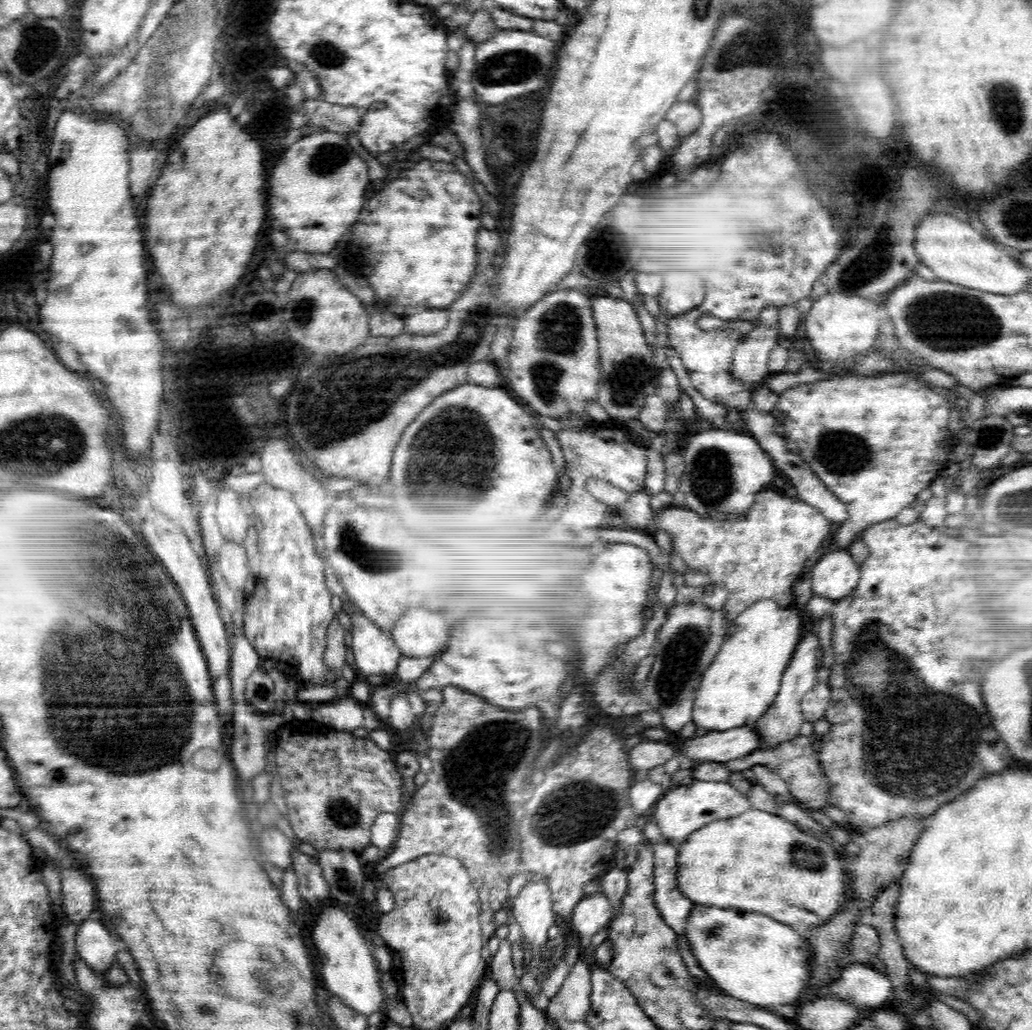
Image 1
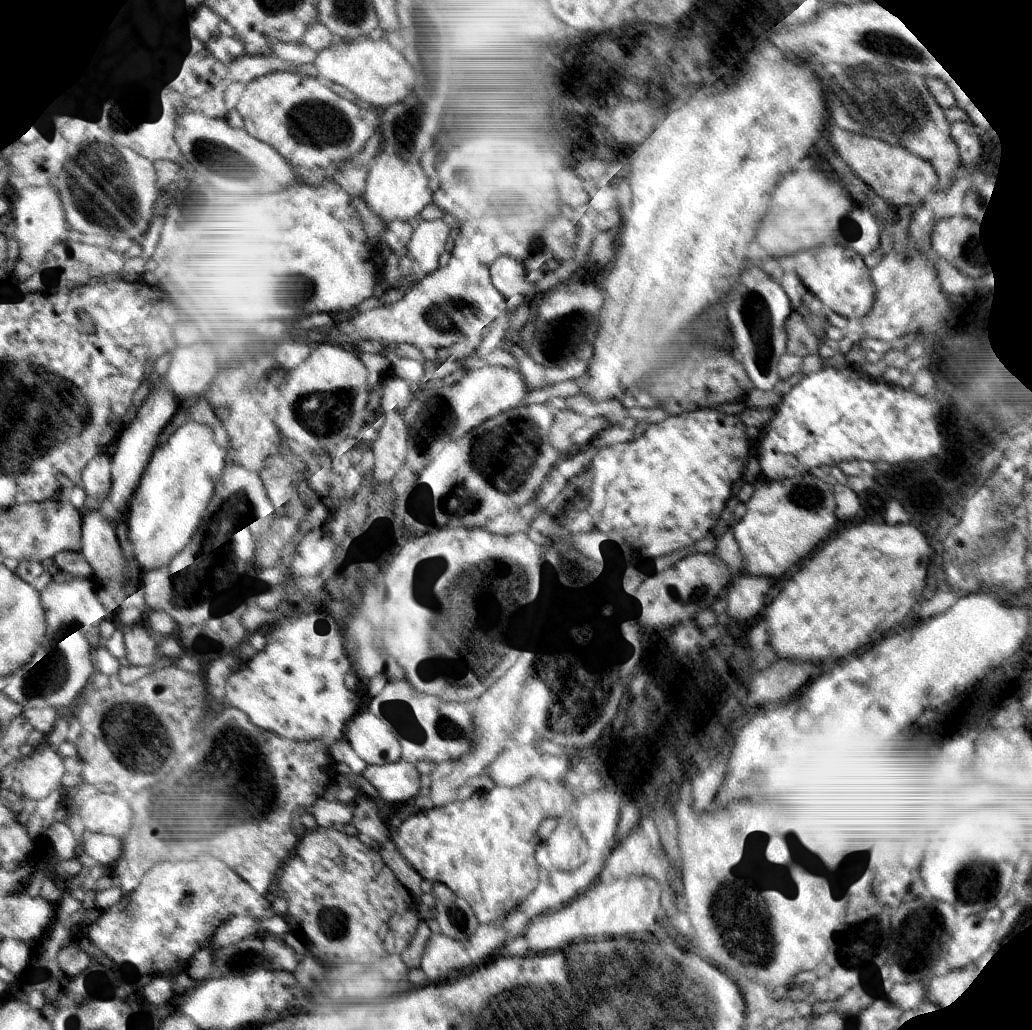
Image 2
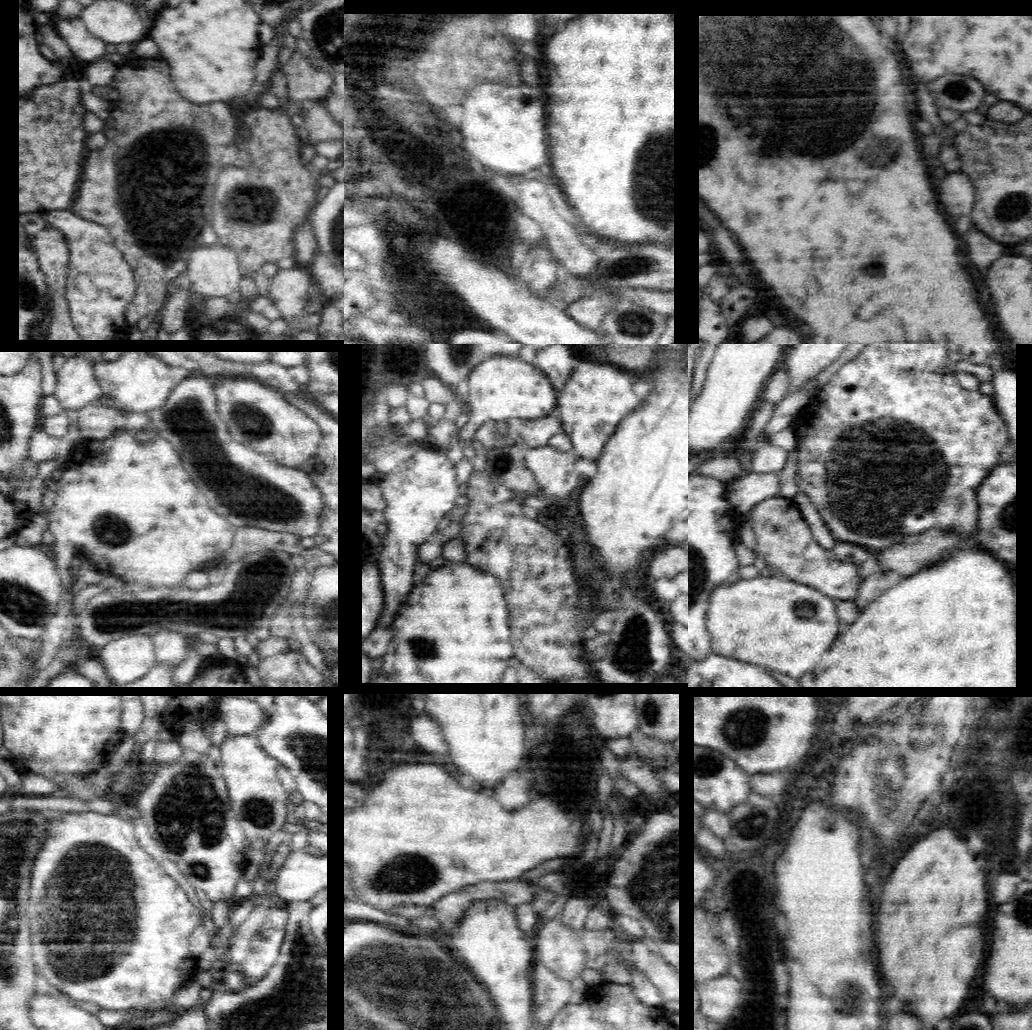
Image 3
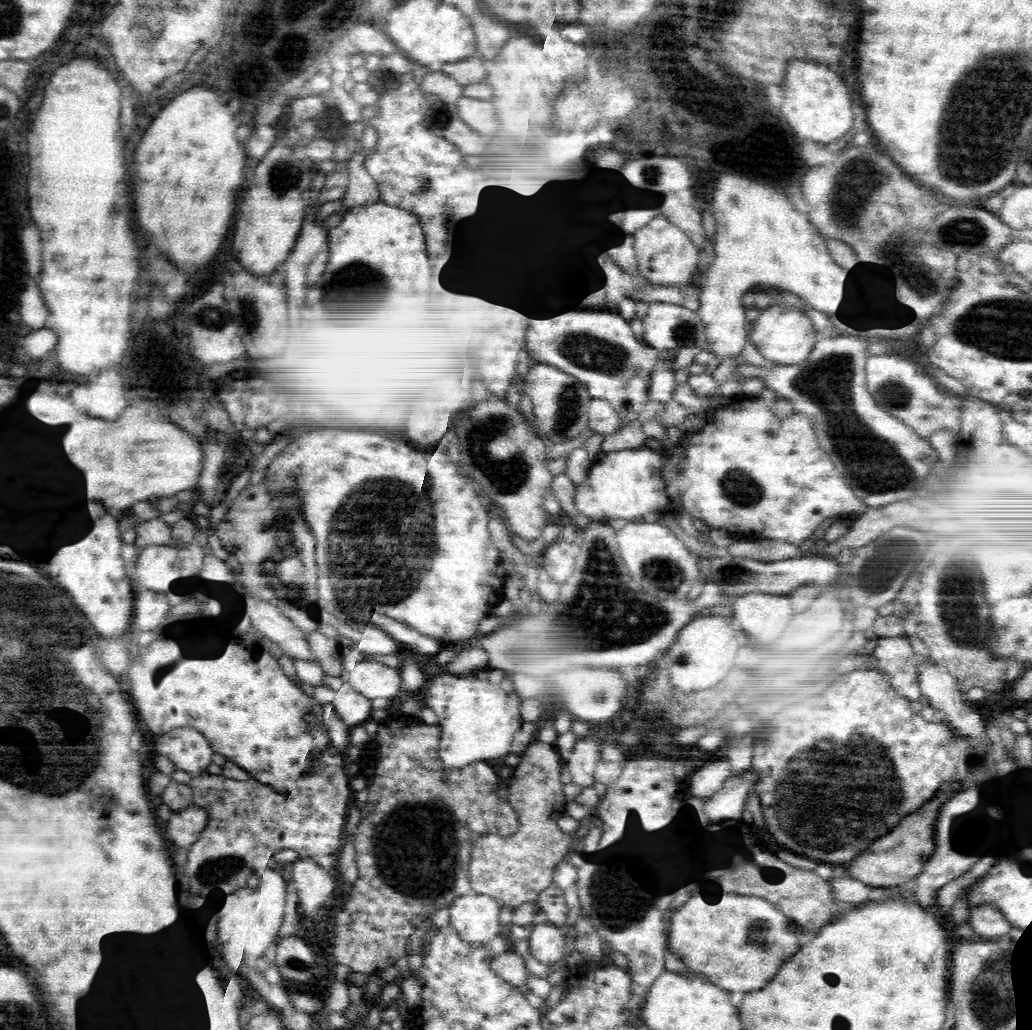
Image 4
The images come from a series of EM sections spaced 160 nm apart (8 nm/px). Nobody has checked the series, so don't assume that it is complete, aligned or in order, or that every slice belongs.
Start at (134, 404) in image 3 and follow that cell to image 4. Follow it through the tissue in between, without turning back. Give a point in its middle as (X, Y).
(784, 334)

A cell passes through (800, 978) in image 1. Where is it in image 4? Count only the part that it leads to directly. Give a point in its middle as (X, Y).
(689, 1014)

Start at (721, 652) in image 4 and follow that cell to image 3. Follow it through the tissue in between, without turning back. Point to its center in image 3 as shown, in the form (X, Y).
(744, 360)

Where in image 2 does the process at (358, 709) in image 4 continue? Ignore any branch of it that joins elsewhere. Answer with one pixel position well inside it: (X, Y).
(398, 782)

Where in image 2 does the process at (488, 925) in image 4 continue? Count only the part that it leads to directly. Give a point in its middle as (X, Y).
(104, 812)

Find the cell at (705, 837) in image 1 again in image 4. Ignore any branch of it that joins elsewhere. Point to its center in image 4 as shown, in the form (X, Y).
(738, 942)

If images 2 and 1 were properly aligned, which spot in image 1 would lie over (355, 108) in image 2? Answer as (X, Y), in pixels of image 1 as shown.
(933, 279)

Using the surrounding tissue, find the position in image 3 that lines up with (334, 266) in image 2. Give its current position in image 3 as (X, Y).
(112, 498)

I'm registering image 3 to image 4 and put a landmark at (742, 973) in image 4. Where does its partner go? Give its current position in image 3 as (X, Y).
(802, 649)

